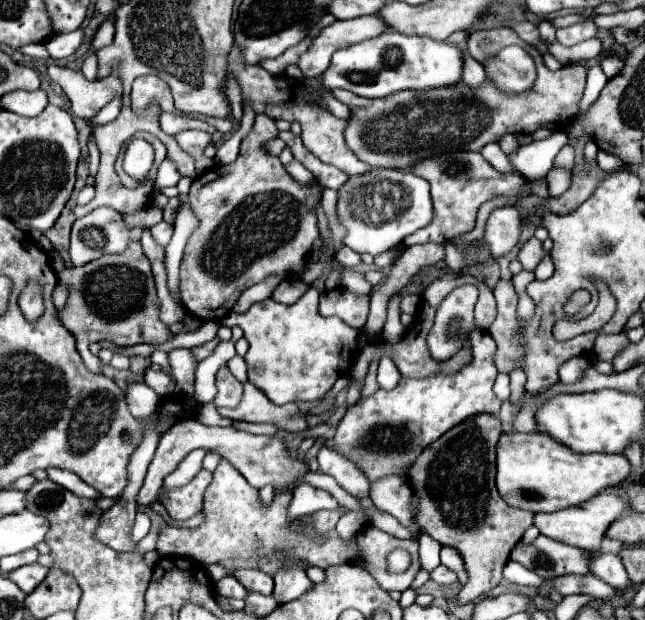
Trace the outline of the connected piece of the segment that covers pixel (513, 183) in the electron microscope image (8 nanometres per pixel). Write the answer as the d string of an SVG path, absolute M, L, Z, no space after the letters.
M446 152L446 156L430 156L420 160L418 164L408 166L408 172L414 172L416 176L422 176L432 186L432 202L436 208L436 216L432 224L422 228L420 232L414 232L404 240L404 246L410 244L422 244L422 242L436 242L444 244L454 240L460 234L470 232L476 226L476 212L478 208L488 202L494 196L506 196L514 200L524 190L530 190L530 194L548 200L548 184L546 180L526 180L520 174L502 174L494 170L480 152Z

